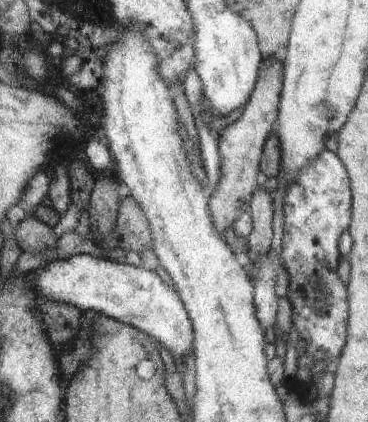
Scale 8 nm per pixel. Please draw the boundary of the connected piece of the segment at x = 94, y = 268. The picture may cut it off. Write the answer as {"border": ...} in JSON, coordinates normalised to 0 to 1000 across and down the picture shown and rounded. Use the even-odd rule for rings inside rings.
{"border":[[[207,602],[109,635],[87,666],[125,711],[174,716],[223,739],[250,735],[397,784],[413,803],[446,818],[473,848],[522,839],[522,763],[489,701],[424,645],[389,630],[329,626],[245,602]]]}

